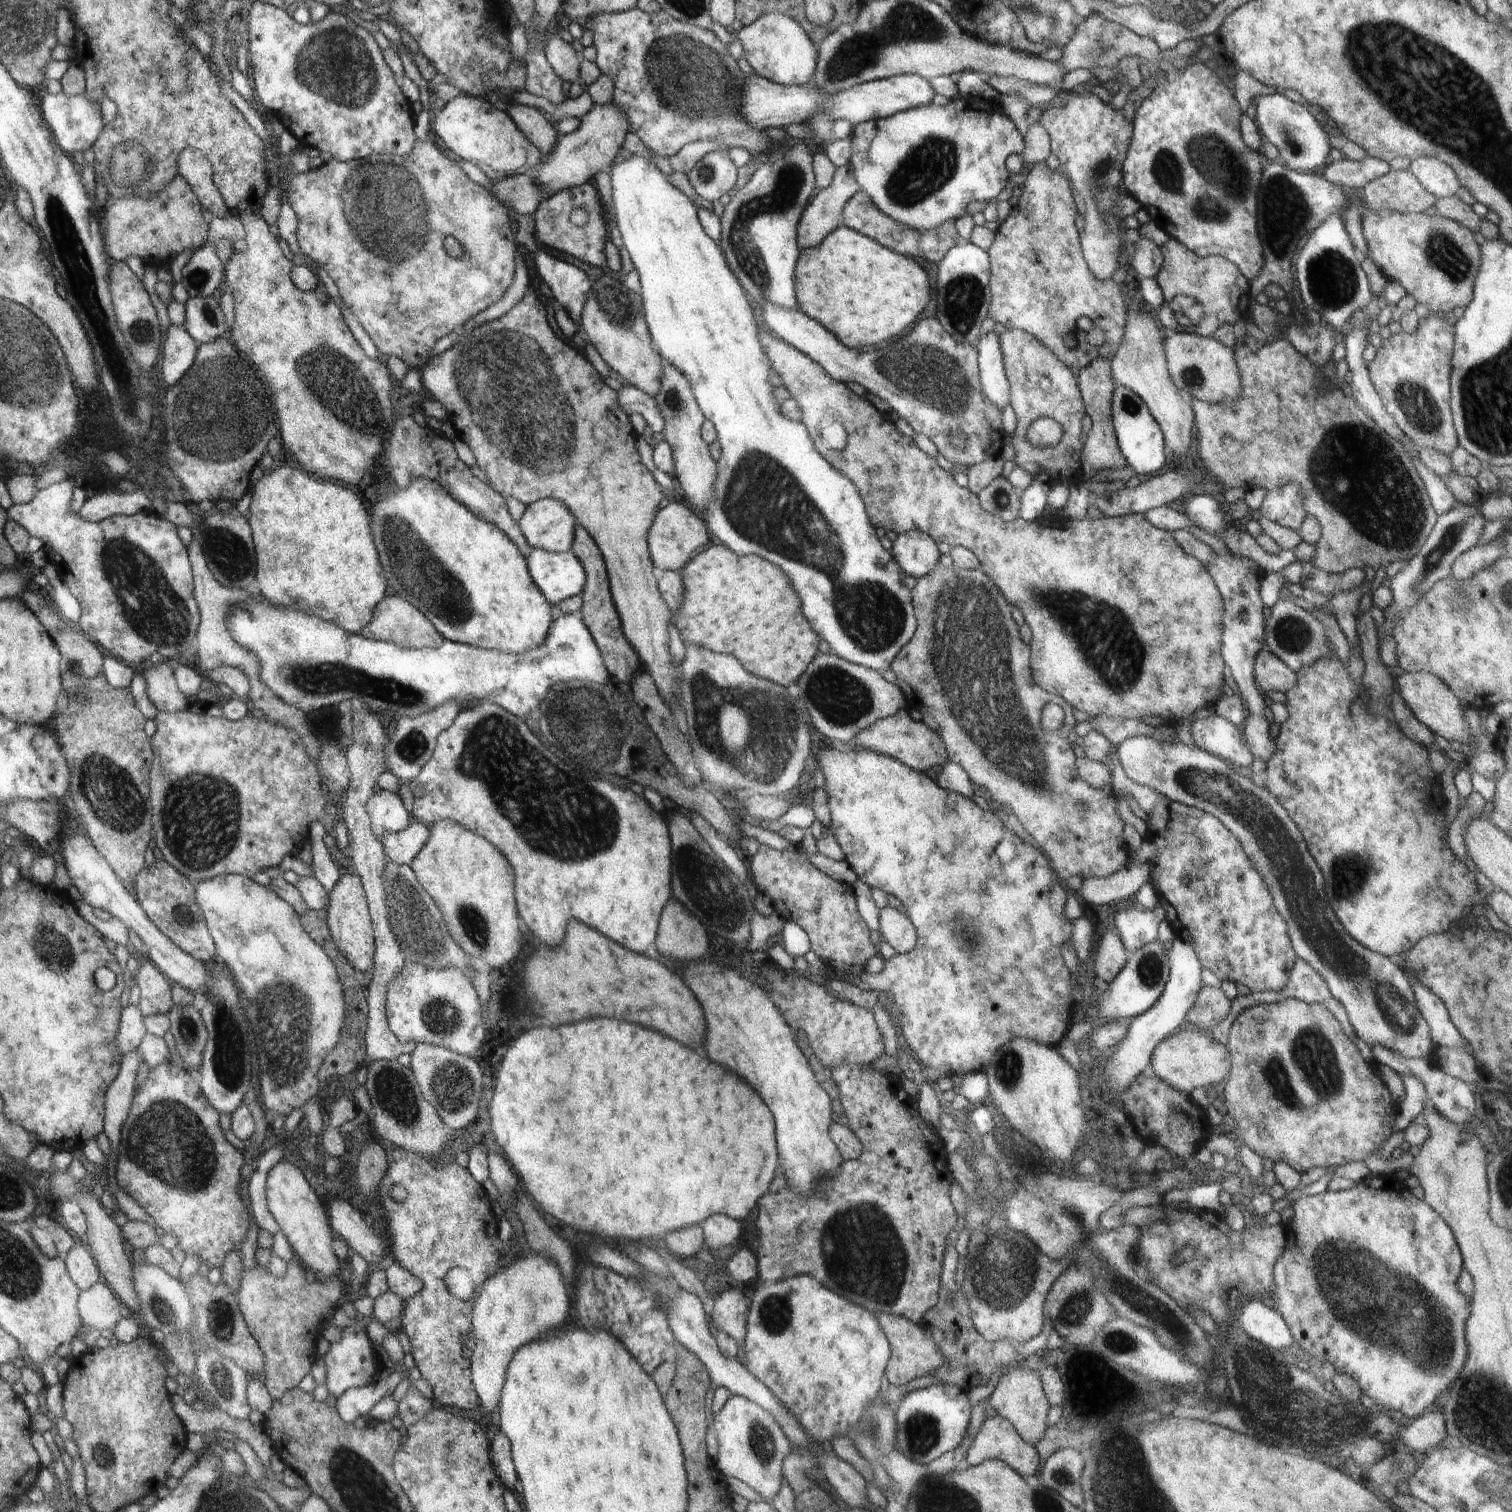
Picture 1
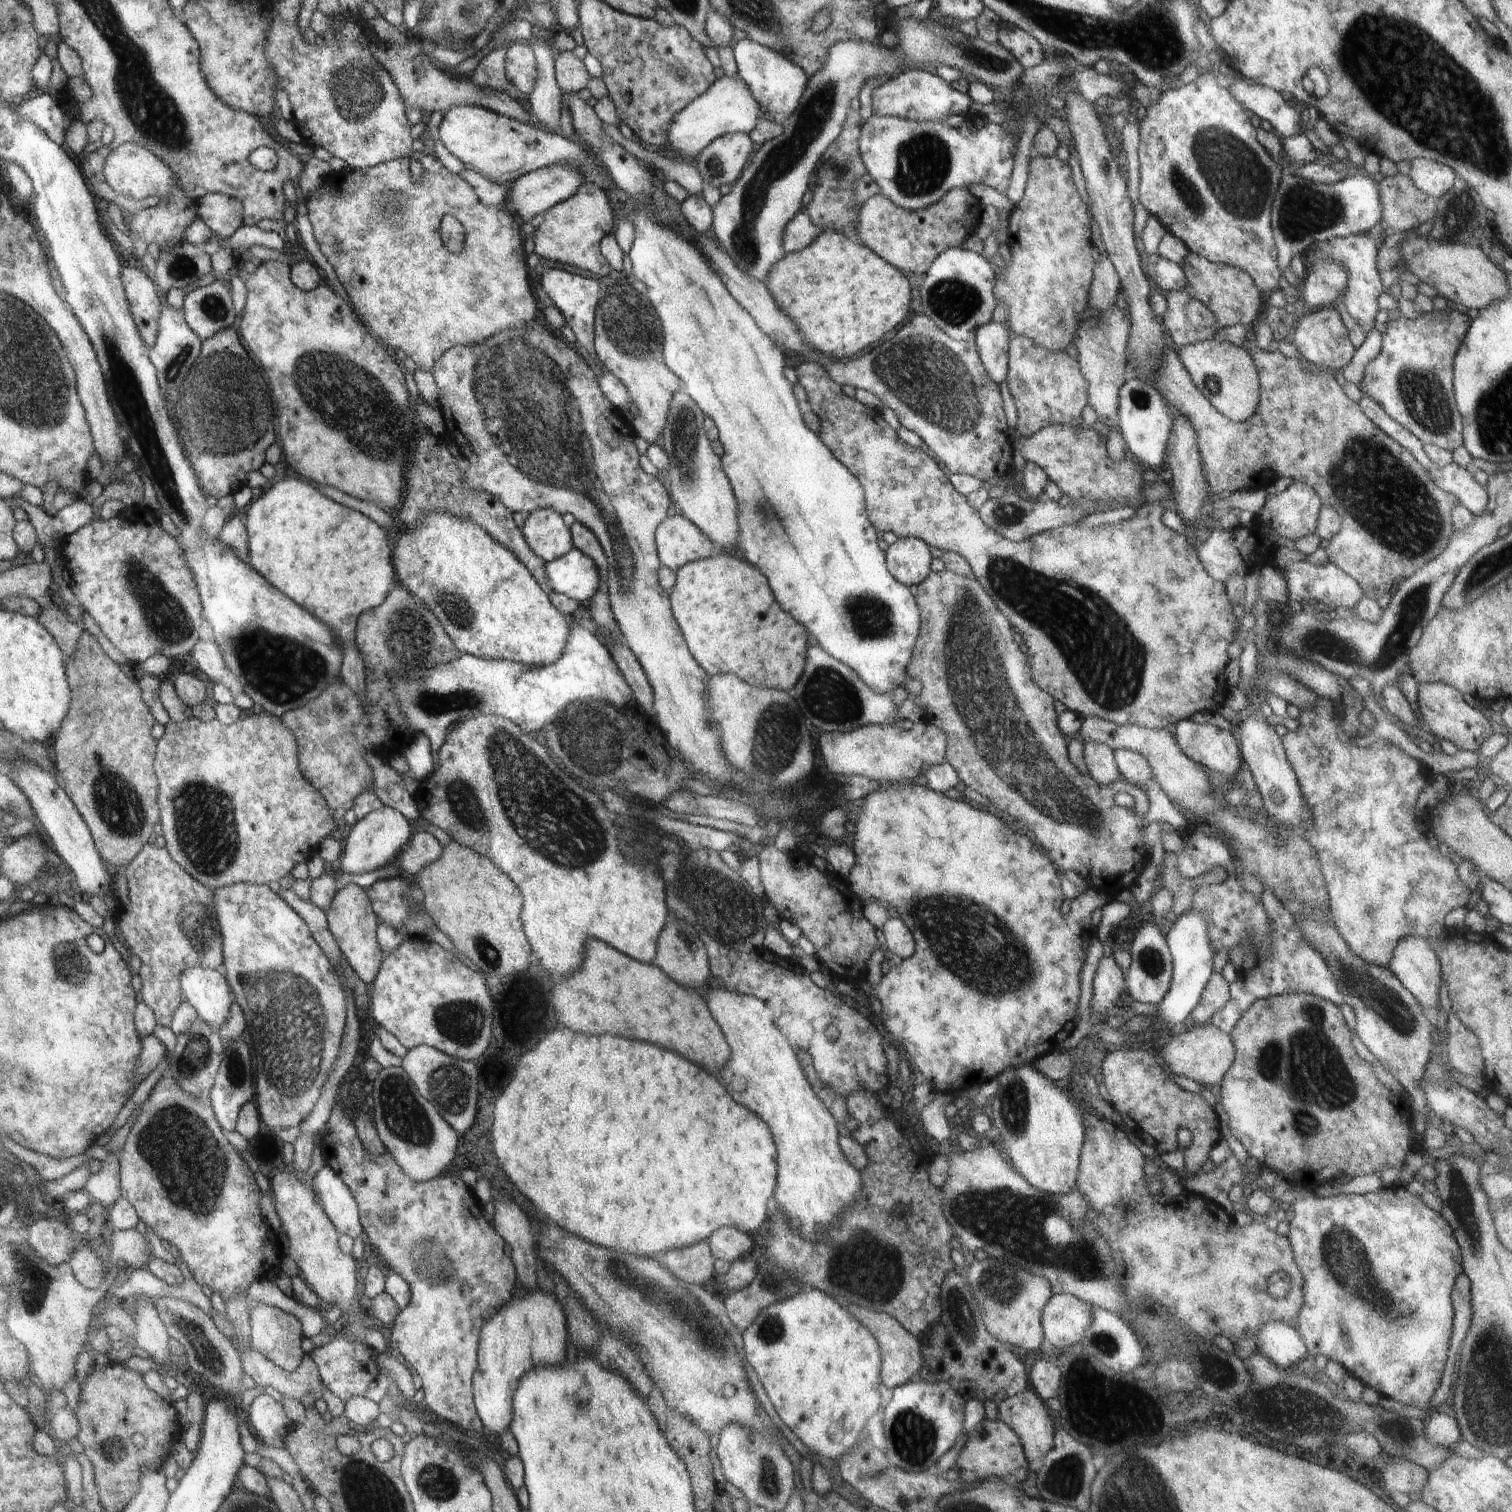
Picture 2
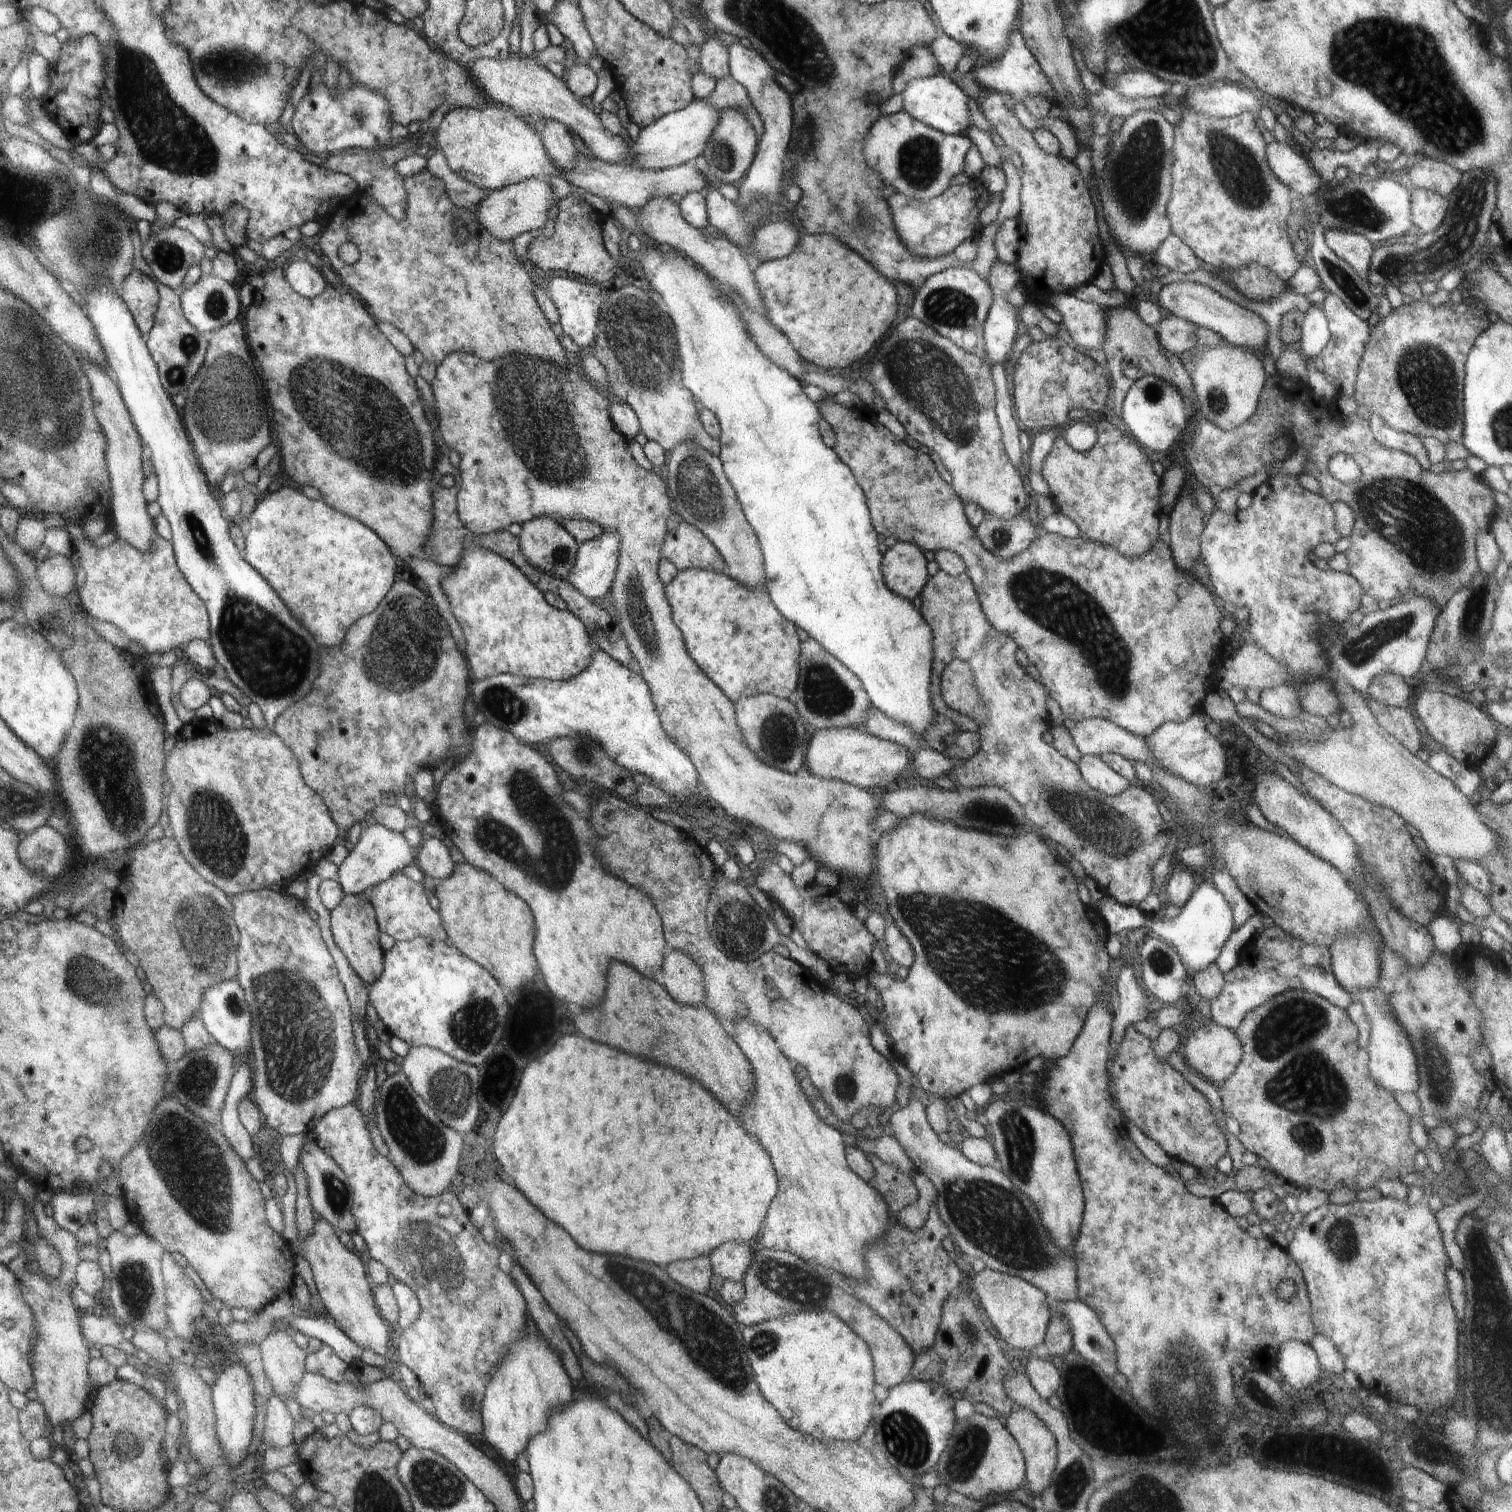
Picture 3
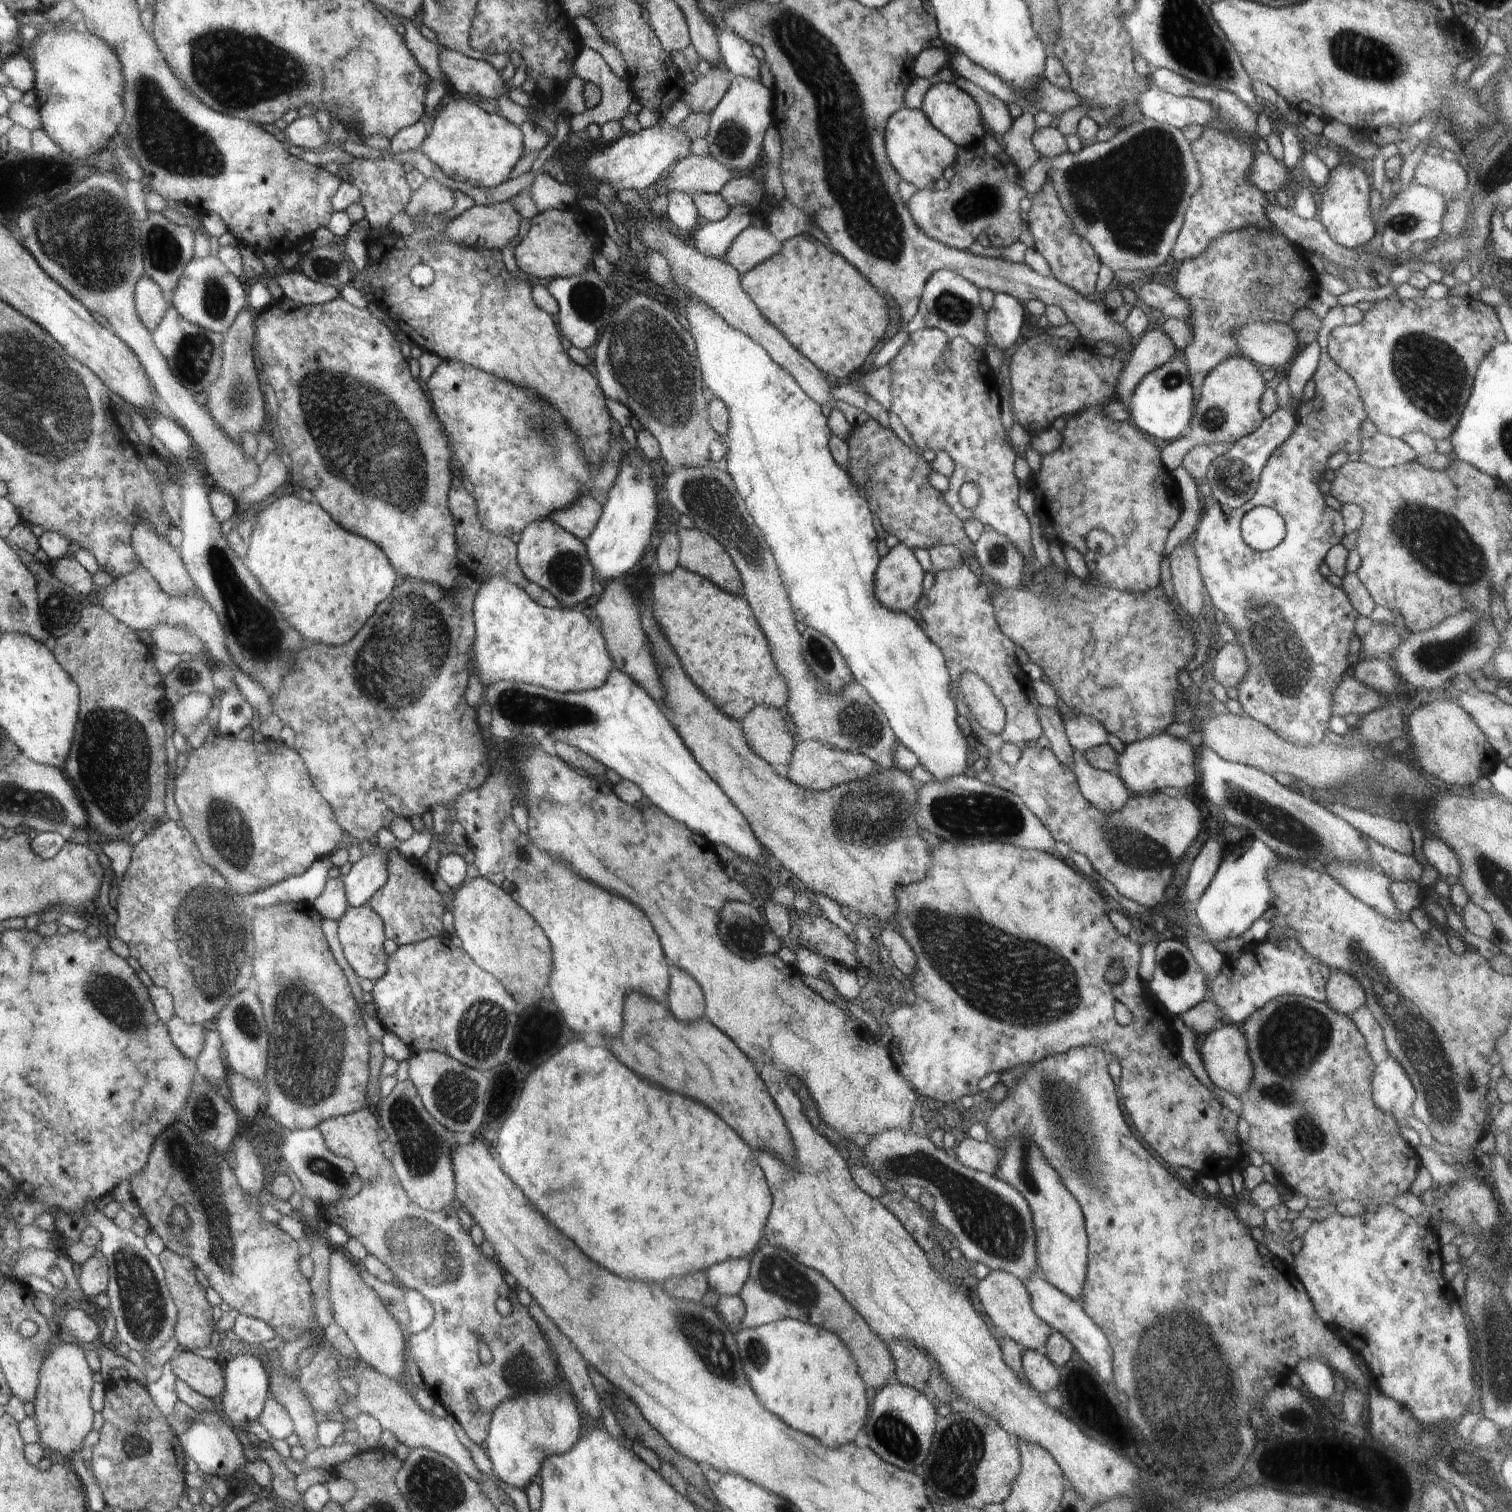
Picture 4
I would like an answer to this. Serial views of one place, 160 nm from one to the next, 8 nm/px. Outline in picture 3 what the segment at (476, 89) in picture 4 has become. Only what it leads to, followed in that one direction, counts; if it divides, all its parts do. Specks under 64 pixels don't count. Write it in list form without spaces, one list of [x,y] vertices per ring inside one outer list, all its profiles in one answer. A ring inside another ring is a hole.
[[[508,58],[505,61],[498,59],[480,59],[474,63],[472,72],[479,81],[484,92],[492,97],[494,104],[506,105],[515,108],[522,116],[543,116],[546,120],[552,119],[565,125],[571,132],[576,133],[584,141],[588,150],[607,163],[629,162],[629,147],[624,140],[606,130],[597,110],[587,108],[567,86],[564,79],[558,79],[548,69],[541,67],[534,58]]]

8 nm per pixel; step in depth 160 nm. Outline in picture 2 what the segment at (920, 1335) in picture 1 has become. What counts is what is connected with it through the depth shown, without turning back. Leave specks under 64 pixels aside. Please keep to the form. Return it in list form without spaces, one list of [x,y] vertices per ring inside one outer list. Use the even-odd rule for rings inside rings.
[[[844,1304],[844,1308],[848,1312],[852,1312],[852,1316],[856,1316],[856,1320],[860,1320],[860,1324],[864,1324],[872,1333],[872,1336],[878,1341],[881,1354],[880,1374],[882,1374],[884,1386],[896,1388],[896,1386],[917,1379],[919,1370],[923,1365],[919,1339],[912,1336],[912,1333],[909,1333],[903,1326],[900,1326],[900,1323],[889,1314],[870,1312],[870,1310],[858,1308],[854,1304]]]

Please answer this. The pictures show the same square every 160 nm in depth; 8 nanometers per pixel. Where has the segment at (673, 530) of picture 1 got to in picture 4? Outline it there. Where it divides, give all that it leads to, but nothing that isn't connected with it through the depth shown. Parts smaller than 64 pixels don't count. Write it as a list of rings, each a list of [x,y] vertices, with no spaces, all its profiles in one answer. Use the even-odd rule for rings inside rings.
[[[677,527],[680,539],[679,565],[700,573],[728,593],[743,596],[743,579],[728,550],[711,533]]]

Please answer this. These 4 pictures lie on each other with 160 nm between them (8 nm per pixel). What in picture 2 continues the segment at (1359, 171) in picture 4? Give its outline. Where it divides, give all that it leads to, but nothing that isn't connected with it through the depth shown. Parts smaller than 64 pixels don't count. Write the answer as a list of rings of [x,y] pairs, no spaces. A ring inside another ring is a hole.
[[[1367,234],[1350,235],[1346,236],[1346,238],[1330,239],[1320,244],[1318,250],[1315,250],[1314,253],[1320,261],[1334,261],[1343,265],[1347,270],[1348,280],[1343,301],[1350,316],[1357,321],[1357,326],[1367,335],[1371,328],[1374,327],[1376,314],[1380,310],[1377,298],[1384,291],[1377,267],[1378,248],[1376,243]]]

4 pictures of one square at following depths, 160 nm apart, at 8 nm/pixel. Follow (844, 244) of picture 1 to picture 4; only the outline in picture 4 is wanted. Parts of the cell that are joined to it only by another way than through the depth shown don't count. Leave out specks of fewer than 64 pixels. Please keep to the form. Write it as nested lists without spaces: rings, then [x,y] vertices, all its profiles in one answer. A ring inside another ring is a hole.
[[[796,235],[792,239],[788,239],[786,242],[782,244],[781,251],[770,258],[768,261],[765,261],[762,264],[757,264],[755,267],[752,267],[746,274],[739,276],[739,286],[742,287],[742,290],[749,296],[749,299],[755,304],[757,310],[762,312],[762,316],[772,324],[772,326],[776,326],[778,330],[780,330],[780,334],[792,344],[792,346],[805,356],[816,368],[824,374],[827,378],[832,378],[835,380],[835,384],[843,383],[849,381],[852,377],[856,377],[858,372],[860,372],[860,368],[864,366],[864,362],[866,362],[866,356],[874,350],[874,347],[878,342],[880,342],[880,338],[885,337],[888,334],[888,316],[886,309],[886,300],[883,298],[882,294],[880,294],[879,289],[876,290],[856,268],[852,268],[844,257],[841,254],[836,252],[831,252],[826,248],[820,241],[816,240],[812,235]]]

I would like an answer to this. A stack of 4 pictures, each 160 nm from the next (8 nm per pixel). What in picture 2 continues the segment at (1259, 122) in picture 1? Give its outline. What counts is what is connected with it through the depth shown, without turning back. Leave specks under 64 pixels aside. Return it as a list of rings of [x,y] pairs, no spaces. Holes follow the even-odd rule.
[[[1244,77],[1232,79],[1226,89],[1229,95],[1247,112],[1254,113],[1261,120],[1268,120],[1274,132],[1280,137],[1291,137],[1304,132],[1300,115],[1294,106],[1288,106],[1284,98],[1262,84],[1254,84]]]

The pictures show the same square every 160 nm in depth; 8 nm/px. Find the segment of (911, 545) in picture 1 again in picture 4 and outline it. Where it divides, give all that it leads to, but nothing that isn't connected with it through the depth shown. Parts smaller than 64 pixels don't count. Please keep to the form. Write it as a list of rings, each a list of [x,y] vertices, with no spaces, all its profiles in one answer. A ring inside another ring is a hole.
[[[899,542],[878,563],[874,575],[875,597],[889,611],[905,613],[922,596],[924,575],[914,550]]]

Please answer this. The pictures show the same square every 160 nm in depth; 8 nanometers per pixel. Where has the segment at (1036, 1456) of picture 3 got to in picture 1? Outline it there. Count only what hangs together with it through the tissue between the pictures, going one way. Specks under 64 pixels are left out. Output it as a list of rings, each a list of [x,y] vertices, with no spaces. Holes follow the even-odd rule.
[[[1026,1366],[1004,1372],[987,1405],[994,1408],[998,1415],[1014,1425],[1022,1440],[1034,1446],[1051,1433],[1051,1429],[1047,1426],[1050,1406],[1038,1374],[1039,1372],[1029,1370]]]

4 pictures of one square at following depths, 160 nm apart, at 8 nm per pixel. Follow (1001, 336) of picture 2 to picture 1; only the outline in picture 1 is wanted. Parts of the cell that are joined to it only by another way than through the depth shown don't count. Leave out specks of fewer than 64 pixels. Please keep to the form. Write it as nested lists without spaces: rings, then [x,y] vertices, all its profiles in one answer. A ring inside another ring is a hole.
[[[999,329],[981,335],[976,344],[981,385],[986,396],[1001,410],[1009,403],[1010,385],[1005,373]]]

